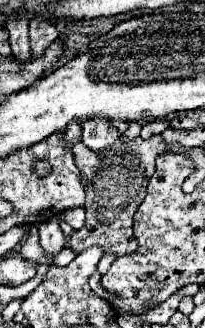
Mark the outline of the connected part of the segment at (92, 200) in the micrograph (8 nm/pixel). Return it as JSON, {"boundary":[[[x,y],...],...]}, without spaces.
{"boundary":[[[154,135],[150,139],[120,137],[114,145],[102,151],[92,151],[82,141],[72,147],[74,163],[80,169],[80,181],[86,191],[86,225],[74,231],[68,239],[68,245],[74,253],[80,253],[92,245],[104,247],[106,253],[116,255],[130,255],[138,249],[136,237],[132,233],[134,213],[144,201],[146,185],[156,169],[156,157],[168,149],[174,147],[166,145],[160,135]]]}

